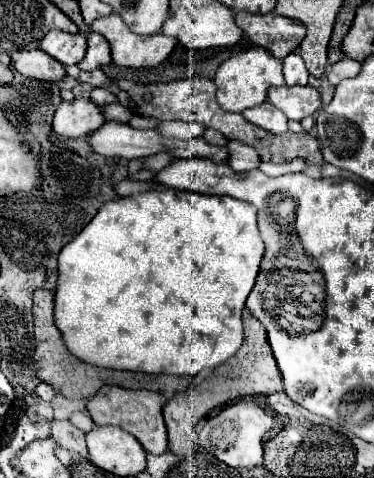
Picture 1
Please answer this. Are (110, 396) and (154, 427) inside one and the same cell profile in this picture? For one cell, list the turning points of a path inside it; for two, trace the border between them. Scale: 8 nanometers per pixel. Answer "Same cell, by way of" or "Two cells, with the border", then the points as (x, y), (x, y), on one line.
Same cell, by way of (135, 408)

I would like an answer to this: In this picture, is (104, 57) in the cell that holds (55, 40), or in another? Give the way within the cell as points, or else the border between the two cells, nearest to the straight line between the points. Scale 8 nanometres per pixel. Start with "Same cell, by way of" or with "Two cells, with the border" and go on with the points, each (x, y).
Two cells, with the border (78, 64), (80, 63), (80, 61), (82, 61), (82, 59), (84, 59), (87, 53), (86, 34)

